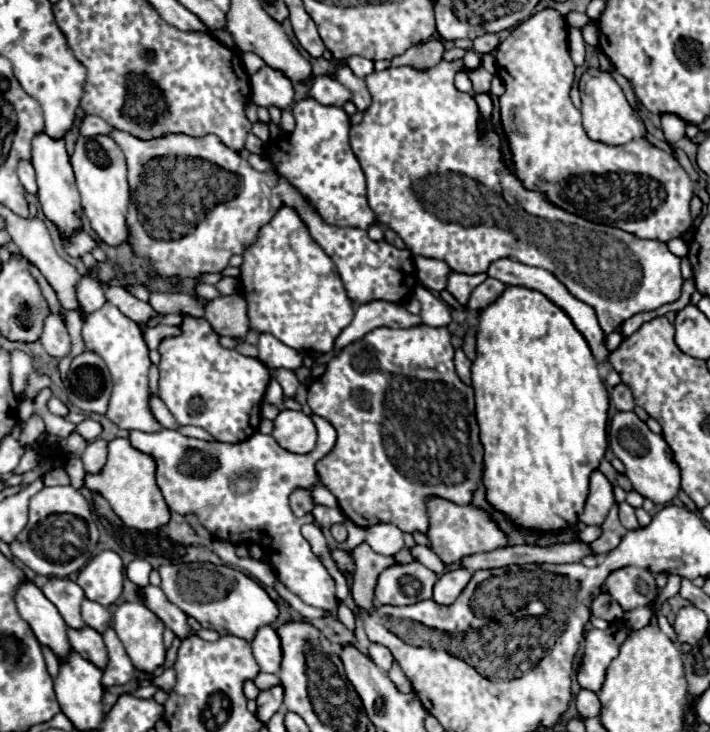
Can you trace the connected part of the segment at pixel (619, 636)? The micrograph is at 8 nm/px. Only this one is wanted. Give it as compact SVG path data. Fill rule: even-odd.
M622 620L612 622L606 630L598 630L598 628L588 630L584 640L582 662L578 664L576 670L576 678L582 688L592 692L598 692L602 688L606 668L618 656L620 644L624 644L628 632L630 628Z

